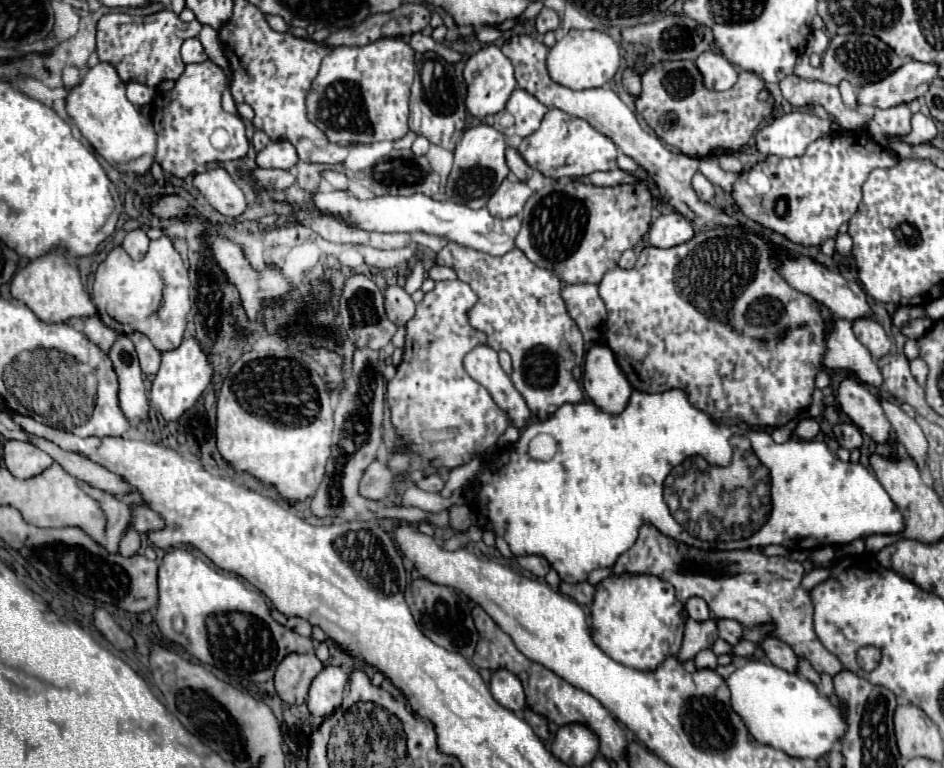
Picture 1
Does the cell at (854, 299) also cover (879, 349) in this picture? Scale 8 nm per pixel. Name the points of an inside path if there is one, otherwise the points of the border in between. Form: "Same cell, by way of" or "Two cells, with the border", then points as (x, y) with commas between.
Two cells, with the border (852, 323), (861, 320), (862, 318), (875, 320)

